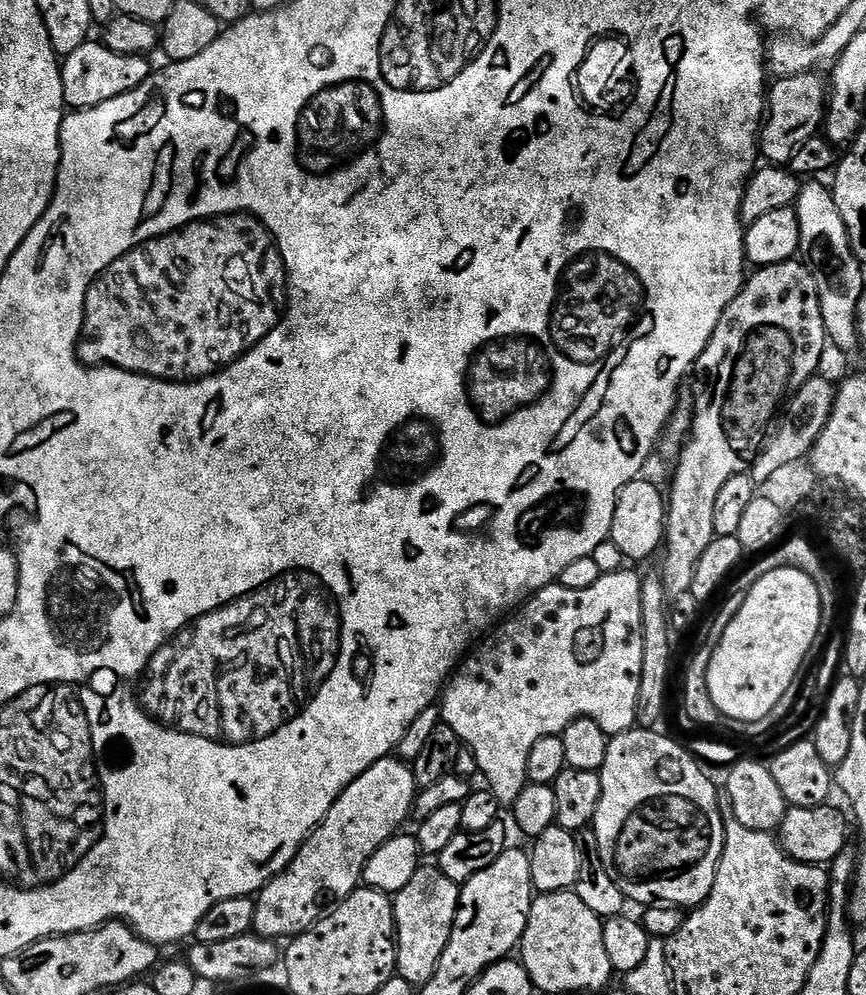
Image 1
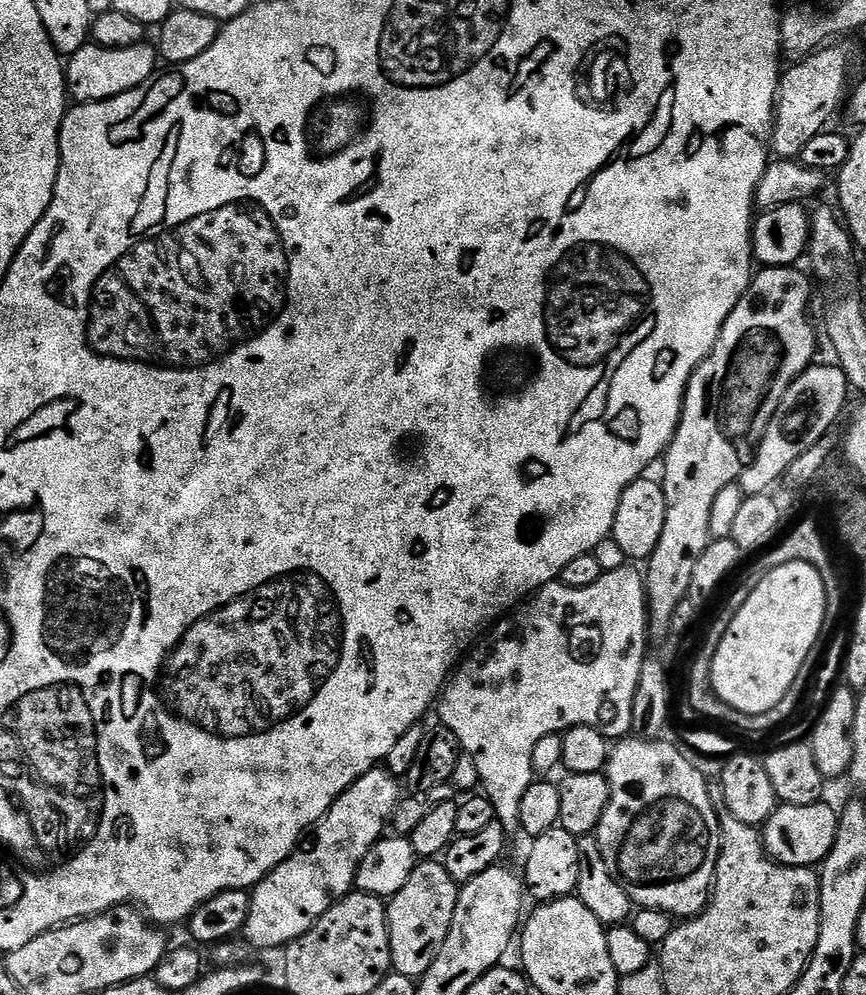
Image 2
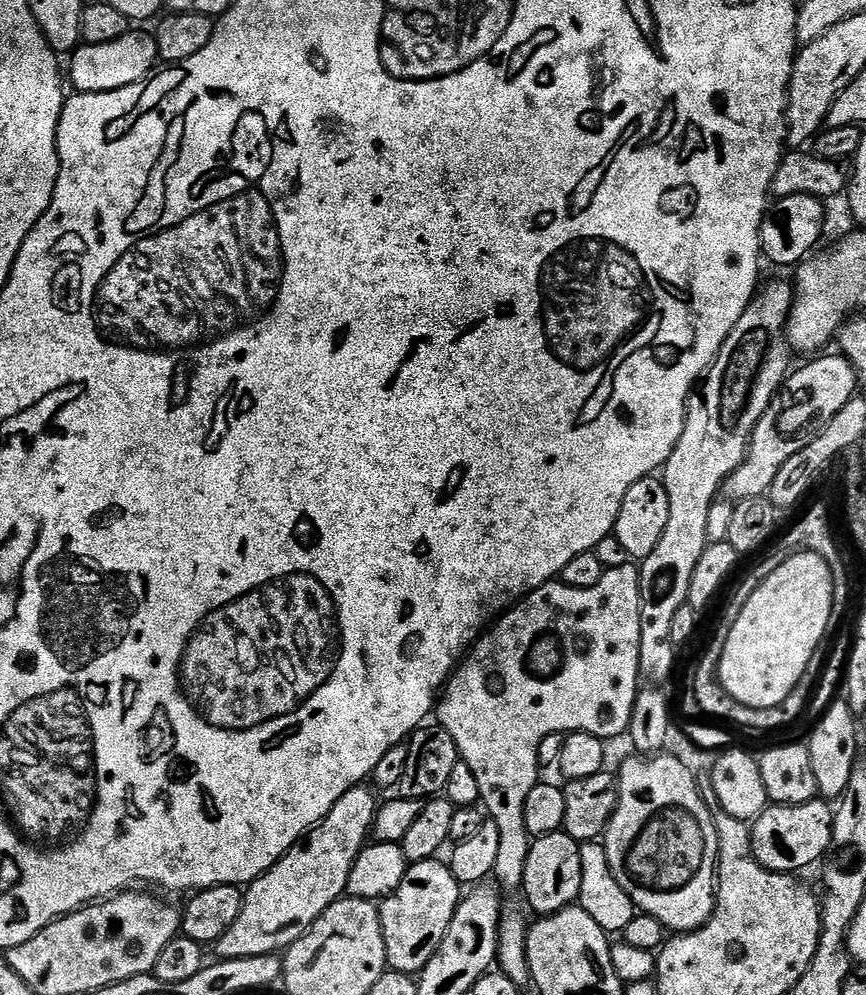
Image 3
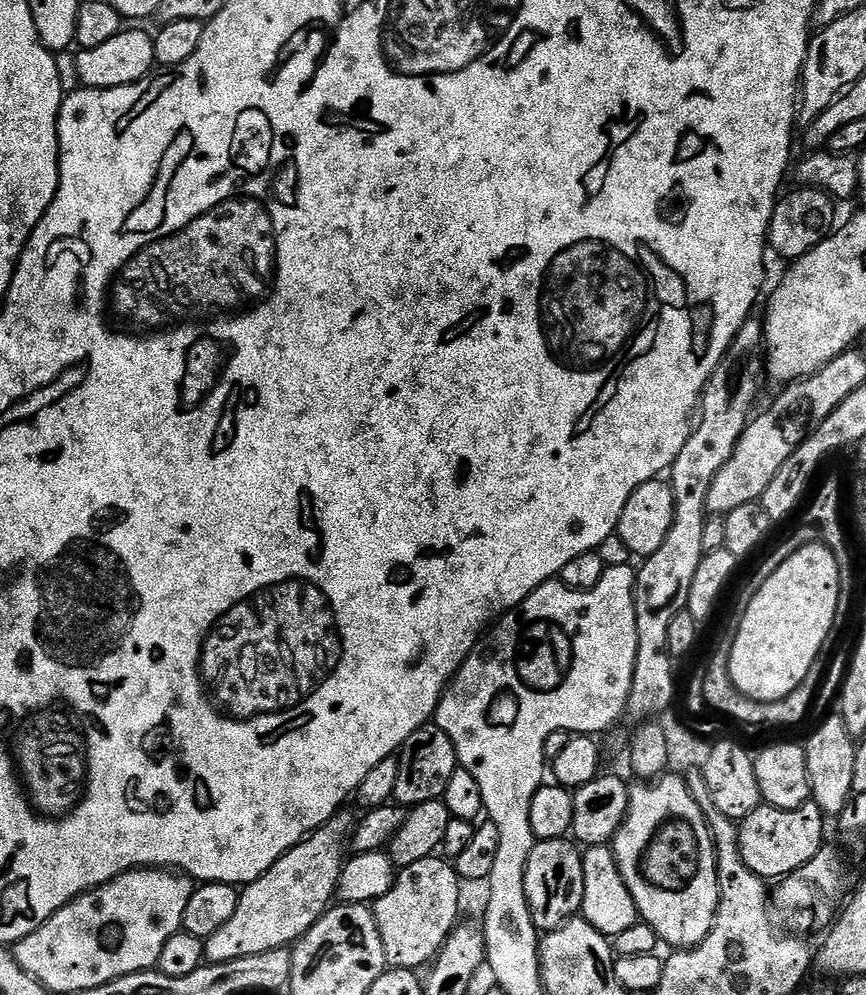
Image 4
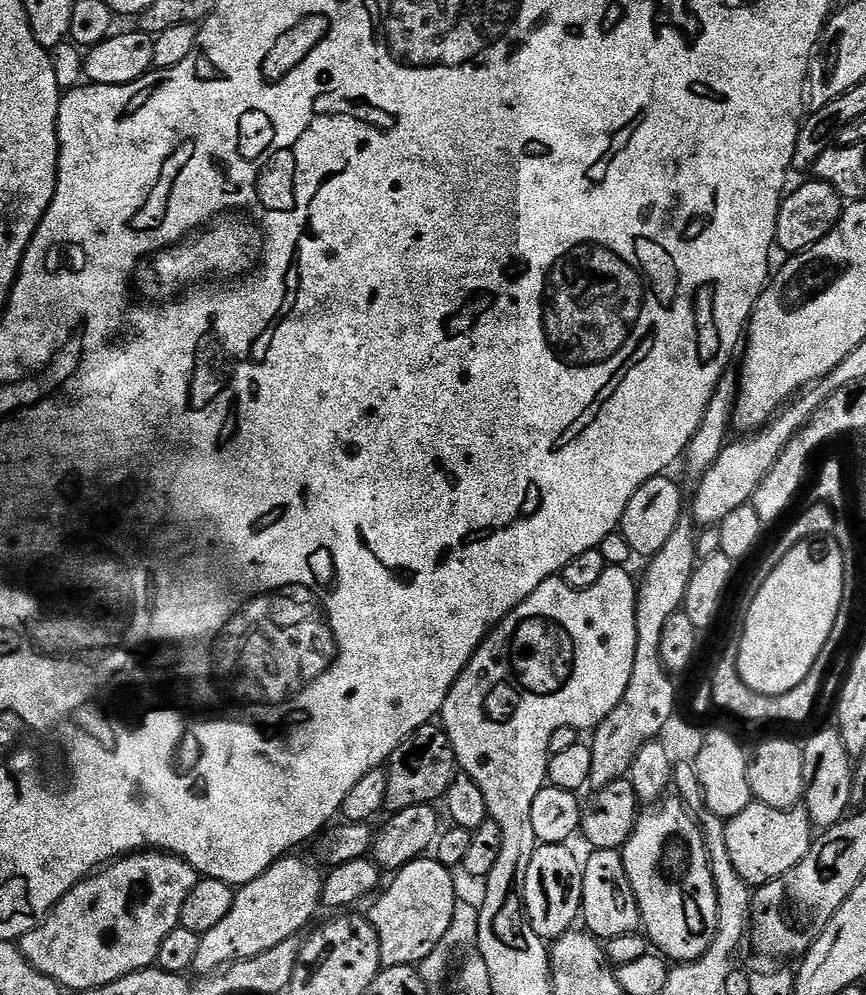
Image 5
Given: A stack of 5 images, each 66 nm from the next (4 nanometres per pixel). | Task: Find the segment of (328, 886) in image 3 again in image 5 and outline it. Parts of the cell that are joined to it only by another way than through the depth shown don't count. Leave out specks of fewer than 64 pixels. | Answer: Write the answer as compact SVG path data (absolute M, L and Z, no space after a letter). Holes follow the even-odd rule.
M289 854L282 860L276 860L254 882L242 884L236 888L234 906L214 930L210 930L200 937L197 957L194 958L192 968L200 974L219 972L236 963L237 960L249 960L266 950L274 950L278 942L286 942L286 938L300 936L303 928L316 916L316 911L321 911L322 897L324 895L324 876L314 865L300 854Z

